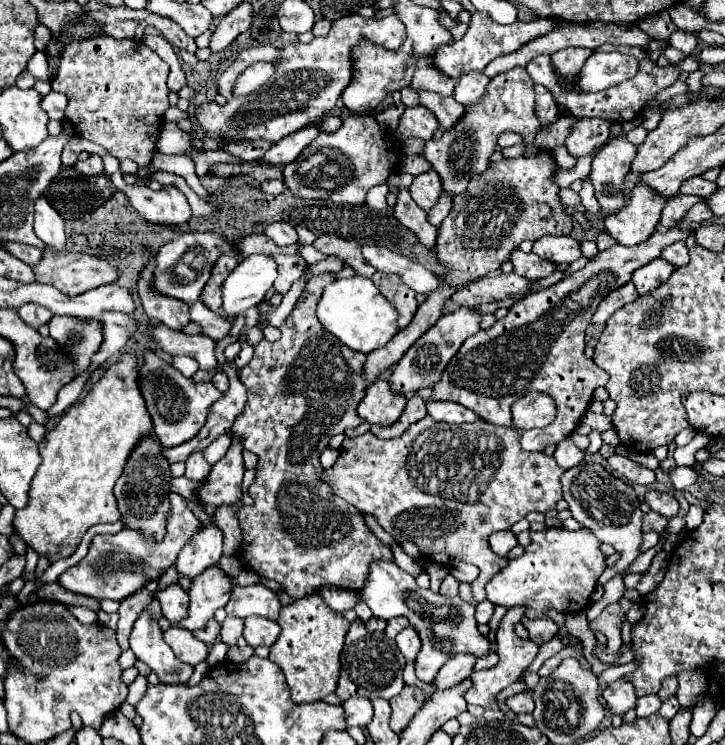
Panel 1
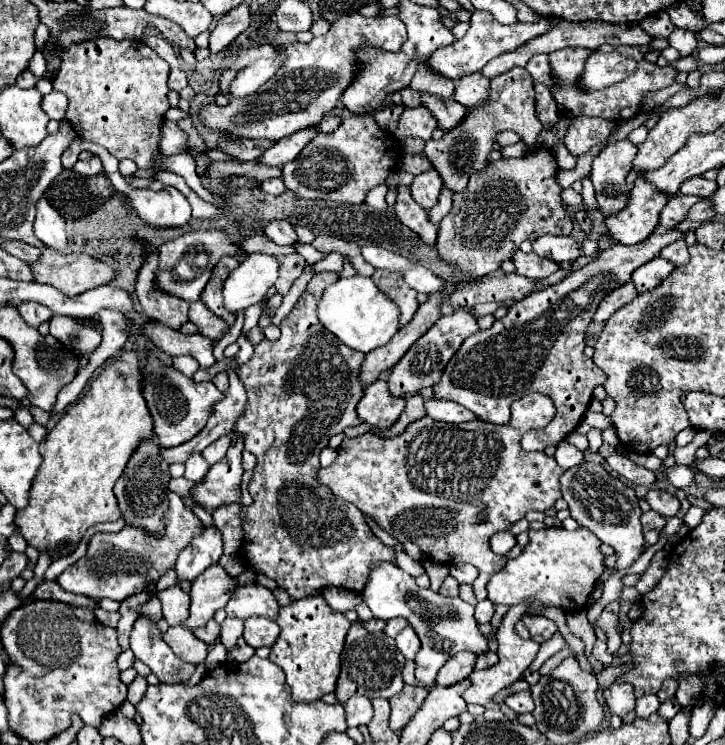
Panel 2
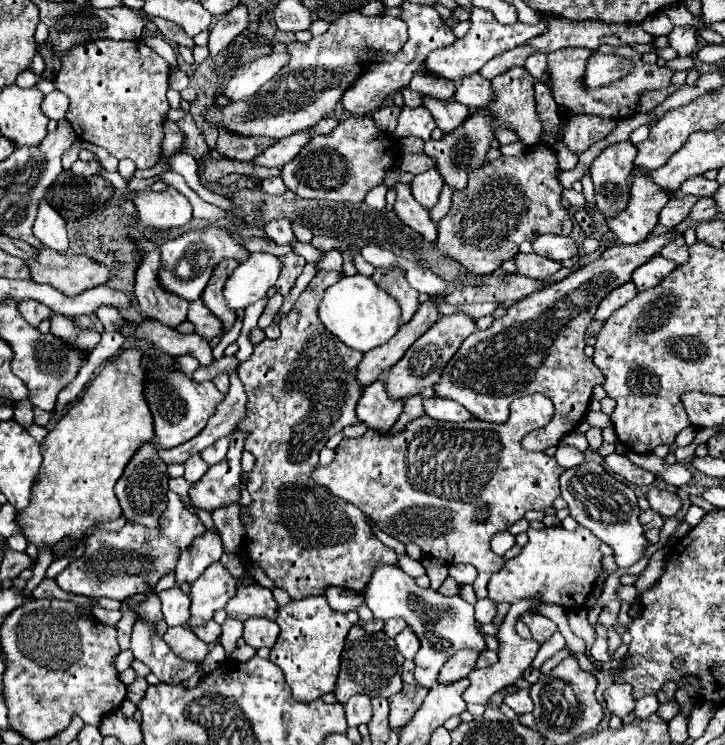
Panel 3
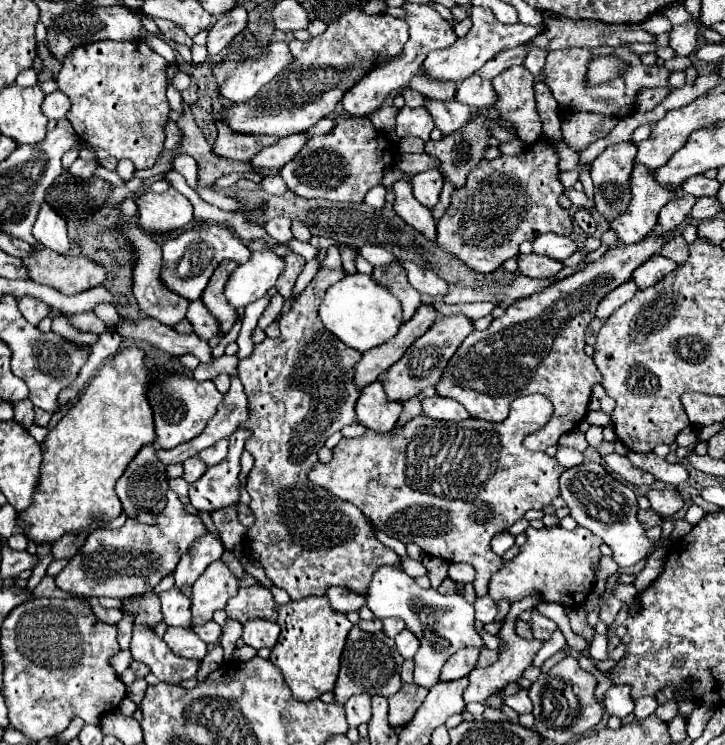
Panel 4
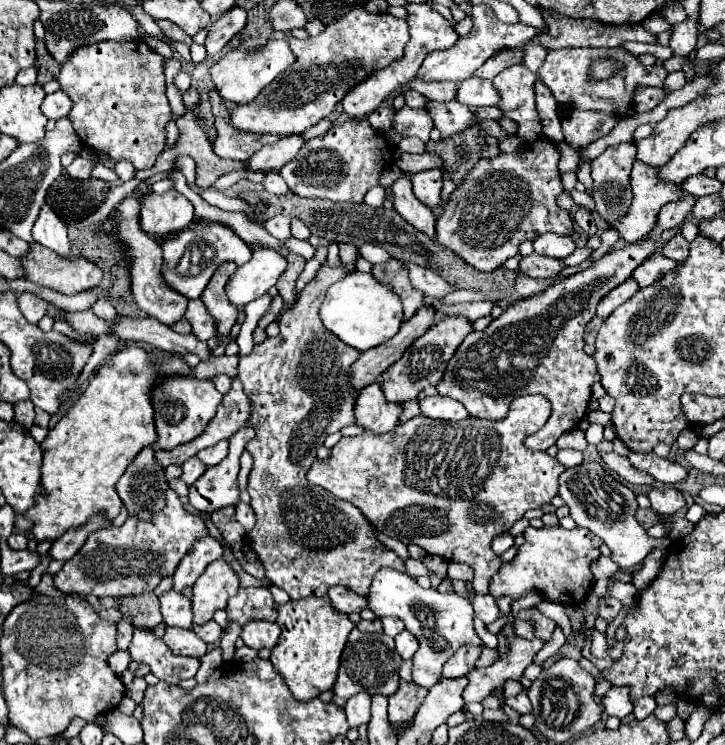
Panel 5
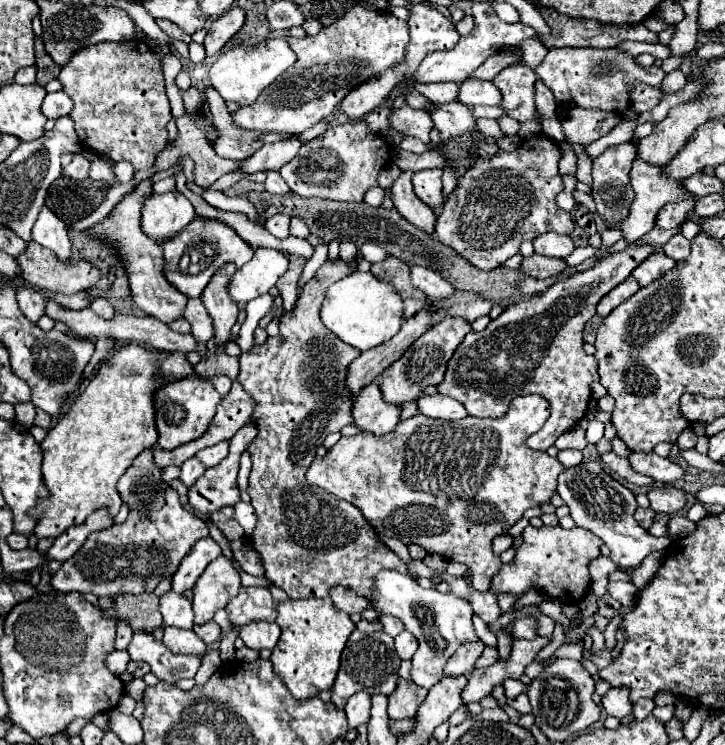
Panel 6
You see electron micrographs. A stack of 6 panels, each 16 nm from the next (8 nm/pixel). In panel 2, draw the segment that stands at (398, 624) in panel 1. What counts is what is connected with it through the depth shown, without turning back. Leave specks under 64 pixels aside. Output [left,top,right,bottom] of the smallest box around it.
[384,618,408,638]

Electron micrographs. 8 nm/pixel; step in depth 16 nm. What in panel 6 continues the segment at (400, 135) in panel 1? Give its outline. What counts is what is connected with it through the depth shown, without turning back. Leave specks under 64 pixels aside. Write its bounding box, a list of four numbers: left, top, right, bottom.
[390,106,432,142]

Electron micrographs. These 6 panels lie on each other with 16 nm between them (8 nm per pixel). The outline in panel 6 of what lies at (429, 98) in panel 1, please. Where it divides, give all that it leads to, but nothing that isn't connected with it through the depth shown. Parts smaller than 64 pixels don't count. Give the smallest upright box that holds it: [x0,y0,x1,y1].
[432,102,474,144]

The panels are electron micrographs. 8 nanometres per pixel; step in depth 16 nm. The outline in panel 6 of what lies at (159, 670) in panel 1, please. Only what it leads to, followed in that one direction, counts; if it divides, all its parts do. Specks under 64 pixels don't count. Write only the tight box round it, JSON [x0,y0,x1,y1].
[128,634,202,682]

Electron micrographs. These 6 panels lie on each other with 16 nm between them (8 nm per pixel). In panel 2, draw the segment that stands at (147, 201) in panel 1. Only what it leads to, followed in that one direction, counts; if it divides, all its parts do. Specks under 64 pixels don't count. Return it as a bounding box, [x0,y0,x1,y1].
[124,186,192,228]

